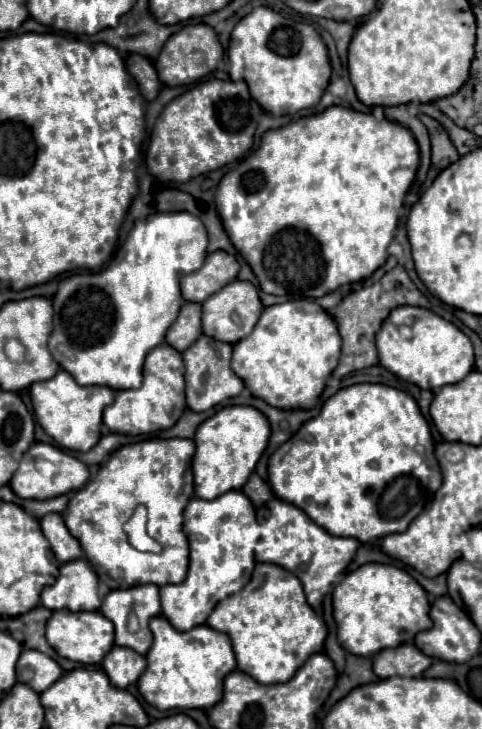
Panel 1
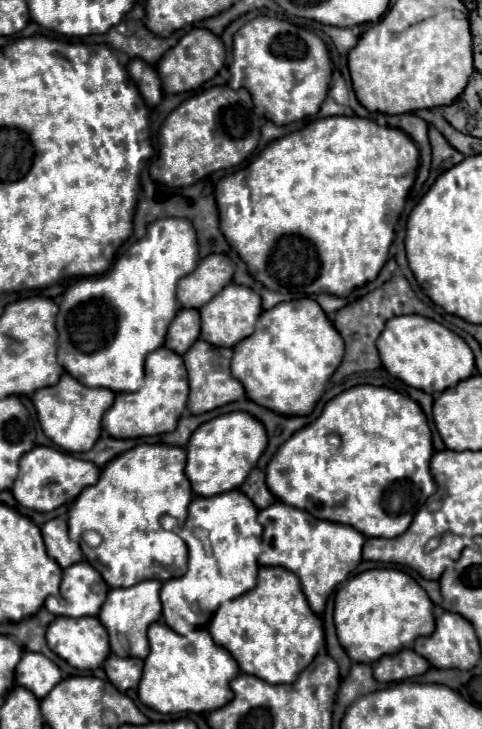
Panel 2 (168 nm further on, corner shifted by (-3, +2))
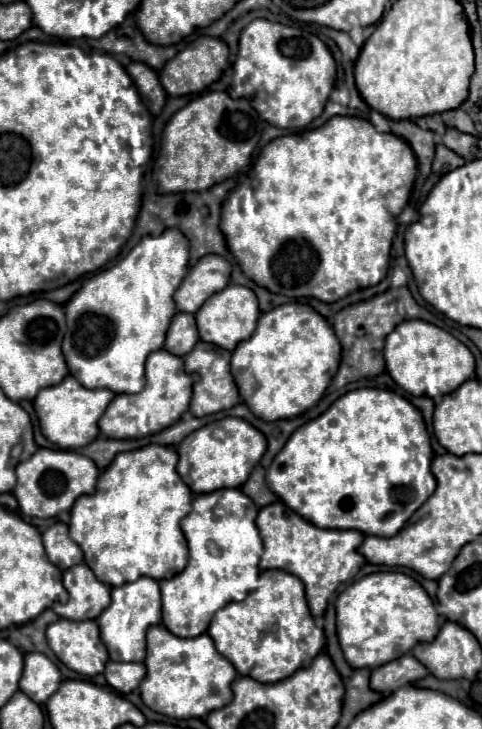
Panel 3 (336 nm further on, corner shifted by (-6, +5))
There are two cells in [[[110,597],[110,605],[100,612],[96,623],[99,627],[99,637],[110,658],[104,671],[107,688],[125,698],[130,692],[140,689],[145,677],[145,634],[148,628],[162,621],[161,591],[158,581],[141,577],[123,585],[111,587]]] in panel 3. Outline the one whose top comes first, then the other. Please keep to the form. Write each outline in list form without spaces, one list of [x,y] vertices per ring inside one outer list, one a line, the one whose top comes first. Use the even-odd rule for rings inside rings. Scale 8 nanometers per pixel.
[[[141,577],[135,581],[111,587],[111,603],[96,619],[99,637],[103,641],[110,661],[145,661],[148,628],[162,621],[161,591],[158,581]]]
[[[108,661],[104,671],[107,688],[124,698],[140,689],[145,673],[144,663],[127,661]]]

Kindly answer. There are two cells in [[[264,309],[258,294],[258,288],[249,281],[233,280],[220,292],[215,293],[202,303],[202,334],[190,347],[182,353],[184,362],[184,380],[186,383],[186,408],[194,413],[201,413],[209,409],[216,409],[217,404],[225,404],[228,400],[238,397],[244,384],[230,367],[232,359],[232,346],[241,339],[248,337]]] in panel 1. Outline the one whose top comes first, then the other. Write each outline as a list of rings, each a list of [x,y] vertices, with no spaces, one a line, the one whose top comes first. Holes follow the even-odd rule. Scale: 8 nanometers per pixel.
[[[233,280],[202,303],[202,334],[233,346],[253,332],[263,309],[258,288],[253,283]]]
[[[201,334],[197,341],[182,353],[184,362],[184,380],[186,383],[186,408],[194,413],[216,409],[217,404],[225,404],[228,400],[238,397],[244,384],[230,367],[232,345]]]

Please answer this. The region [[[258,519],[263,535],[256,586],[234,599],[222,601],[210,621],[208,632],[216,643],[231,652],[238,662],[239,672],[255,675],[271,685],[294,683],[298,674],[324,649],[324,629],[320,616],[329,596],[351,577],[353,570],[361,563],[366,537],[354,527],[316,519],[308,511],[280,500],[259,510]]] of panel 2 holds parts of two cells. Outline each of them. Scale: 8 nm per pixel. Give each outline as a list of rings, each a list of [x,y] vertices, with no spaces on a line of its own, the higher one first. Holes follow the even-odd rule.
[[[280,500],[259,510],[258,519],[263,527],[258,563],[284,567],[297,575],[309,607],[320,617],[329,596],[351,577],[353,570],[361,563],[366,537],[354,527],[316,519],[308,511]]]
[[[258,563],[256,586],[234,599],[222,601],[214,613],[208,632],[220,646],[231,652],[239,666],[239,672],[255,675],[271,685],[294,683],[300,672],[323,651],[324,629],[319,615],[312,612],[302,590],[298,576],[284,567],[264,566]]]

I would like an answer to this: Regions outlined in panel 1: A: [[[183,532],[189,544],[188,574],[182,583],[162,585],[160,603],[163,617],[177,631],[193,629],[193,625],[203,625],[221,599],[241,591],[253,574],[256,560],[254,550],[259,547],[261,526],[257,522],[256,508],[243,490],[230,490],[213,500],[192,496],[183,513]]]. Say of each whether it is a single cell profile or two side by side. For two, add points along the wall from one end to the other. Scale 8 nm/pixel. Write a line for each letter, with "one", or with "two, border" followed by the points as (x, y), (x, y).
A: one

